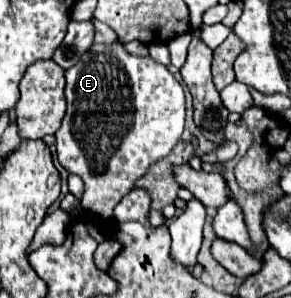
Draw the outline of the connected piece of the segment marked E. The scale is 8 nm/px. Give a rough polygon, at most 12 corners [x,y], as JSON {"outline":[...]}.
{"outline":[[93,43],[65,71],[57,161],[113,209],[185,125],[165,65]]}

